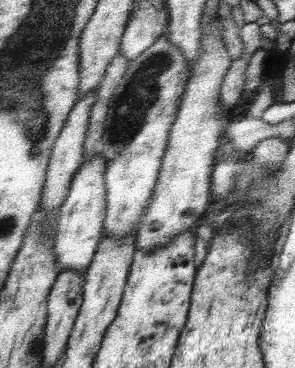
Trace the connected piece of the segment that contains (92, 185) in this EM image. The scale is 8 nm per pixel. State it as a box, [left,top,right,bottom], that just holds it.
[54,156,108,271]

